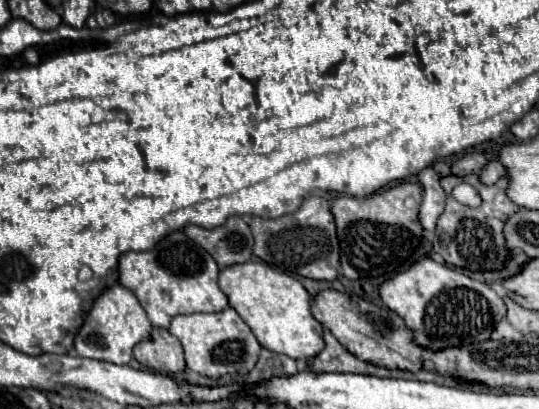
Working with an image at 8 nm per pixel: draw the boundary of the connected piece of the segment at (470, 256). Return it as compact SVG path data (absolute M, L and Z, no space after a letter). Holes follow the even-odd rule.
M470 174L464 178L442 176L440 186L446 192L446 208L440 214L438 224L436 224L436 236L432 240L434 252L438 252L448 264L458 266L458 268L500 270L508 256L508 252L504 248L504 238L502 238L502 222L506 220L506 216L520 210L512 200L508 200L506 184L508 184L508 180L500 178L494 186L482 186L482 182L478 182L478 174ZM460 182L466 182L478 190L478 194L482 198L482 204L478 208L470 208L470 206L464 206L454 200L452 188Z

